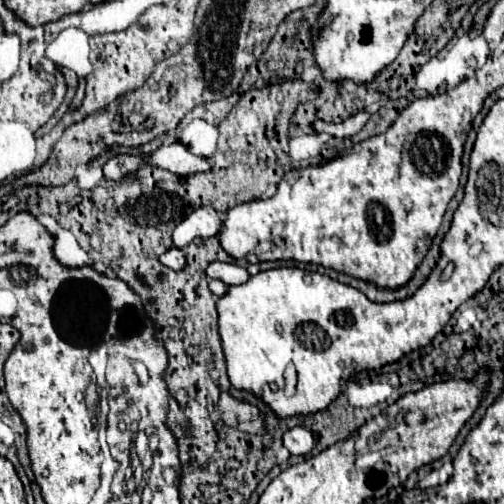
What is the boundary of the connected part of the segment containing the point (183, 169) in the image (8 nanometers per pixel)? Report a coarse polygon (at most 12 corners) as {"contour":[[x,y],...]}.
{"contour":[[183,143],[161,145],[147,163],[181,179],[211,171]]}

